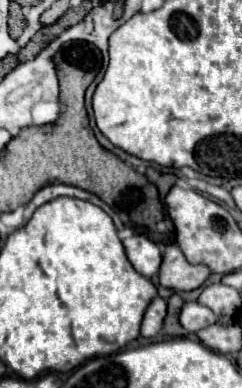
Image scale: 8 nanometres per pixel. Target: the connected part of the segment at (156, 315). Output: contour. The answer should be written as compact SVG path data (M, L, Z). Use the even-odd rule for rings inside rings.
M154 298L144 314L144 320L142 320L142 336L152 338L158 332L162 332L164 318L166 318L166 300Z

